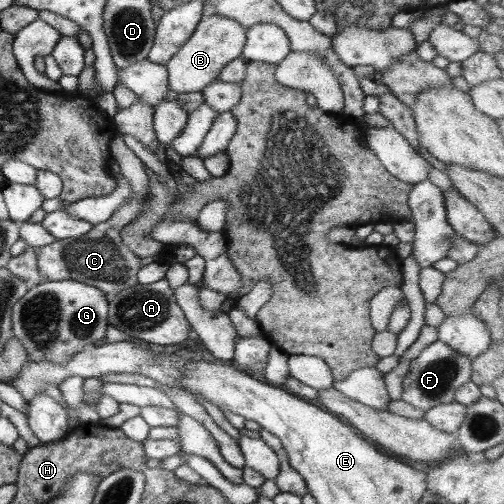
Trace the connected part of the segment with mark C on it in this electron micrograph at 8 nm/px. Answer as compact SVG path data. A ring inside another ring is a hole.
M116 134L110 141L111 156L117 160L121 174L128 181L132 189L132 198L121 206L112 218L93 225L92 230L80 238L56 239L56 242L36 249L37 265L40 274L48 281L76 280L90 286L98 287L108 297L121 290L132 288L138 283L138 271L141 264L139 256L134 254L121 239L121 230L131 222L137 220L147 205L149 195L149 178L143 162L124 142L123 136Z

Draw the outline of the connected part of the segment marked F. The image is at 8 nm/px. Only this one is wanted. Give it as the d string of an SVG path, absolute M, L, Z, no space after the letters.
M438 340L426 346L422 353L410 364L408 373L402 381L402 401L425 412L454 401L456 390L471 381L472 359L450 349L446 343Z

